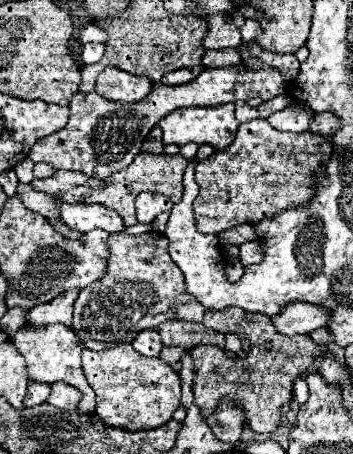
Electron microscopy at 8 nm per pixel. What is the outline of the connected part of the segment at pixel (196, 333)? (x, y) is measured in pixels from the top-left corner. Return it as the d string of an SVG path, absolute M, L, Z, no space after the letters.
M167 320L167 324L159 324L155 330L161 334L163 346L181 346L185 350L191 350L197 344L225 346L225 334L209 330L201 322L191 324L189 320Z

